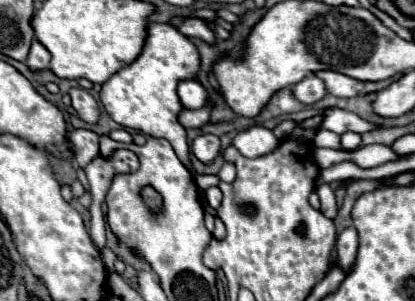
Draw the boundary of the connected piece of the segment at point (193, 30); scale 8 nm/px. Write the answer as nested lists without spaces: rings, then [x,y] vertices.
[[[196,17],[186,19],[186,21],[178,27],[178,31],[180,31],[184,37],[200,37],[200,39],[204,39],[206,43],[214,43],[214,33],[208,29],[208,25],[206,25],[202,19],[196,19]]]

